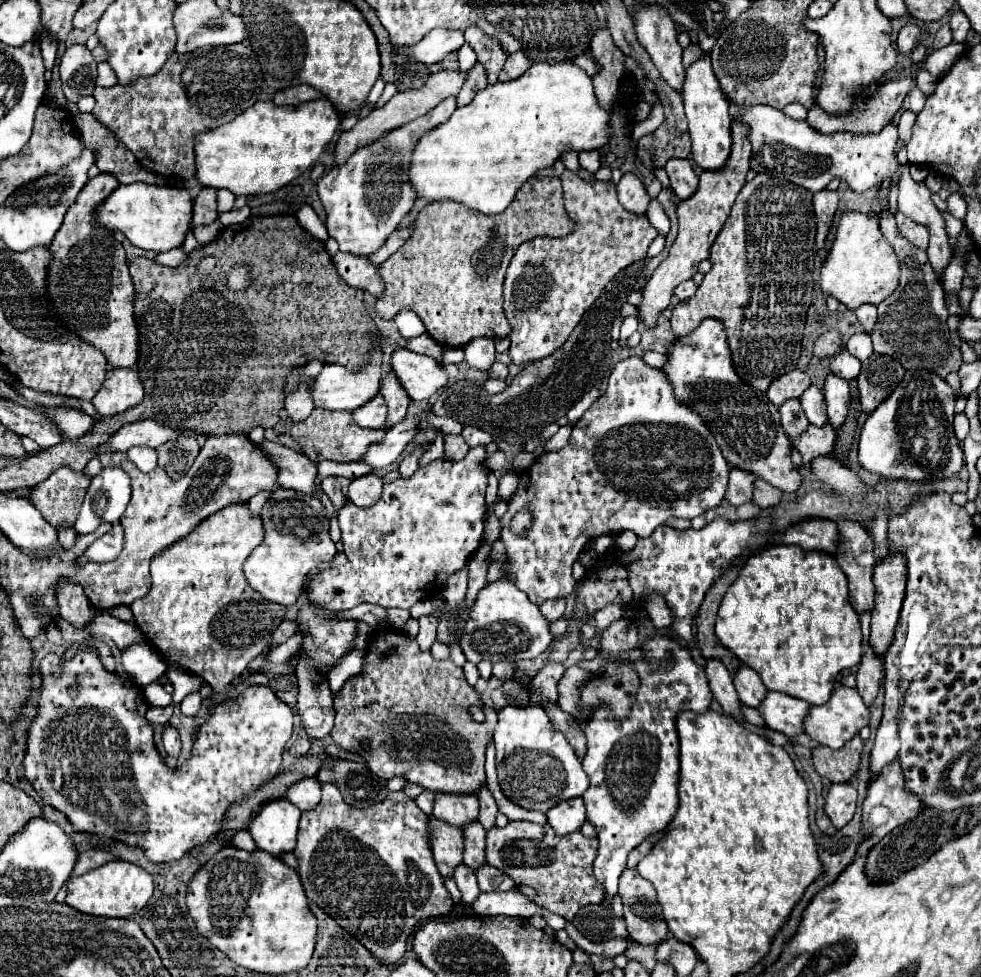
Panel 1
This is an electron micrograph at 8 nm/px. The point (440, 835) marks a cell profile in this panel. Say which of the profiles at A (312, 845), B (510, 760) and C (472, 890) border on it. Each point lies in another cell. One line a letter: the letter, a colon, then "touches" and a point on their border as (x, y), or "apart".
A: touches (431, 848)
B: apart
C: touches (455, 868)

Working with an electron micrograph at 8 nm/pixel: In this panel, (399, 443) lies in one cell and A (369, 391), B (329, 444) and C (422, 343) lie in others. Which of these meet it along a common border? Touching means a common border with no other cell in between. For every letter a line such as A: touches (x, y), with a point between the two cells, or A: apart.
A: apart
B: touches (371, 444)
C: apart

